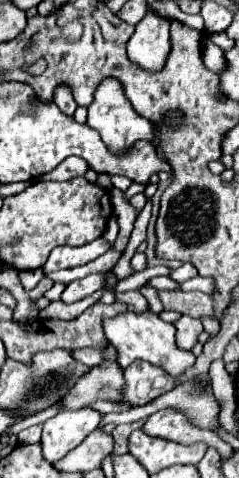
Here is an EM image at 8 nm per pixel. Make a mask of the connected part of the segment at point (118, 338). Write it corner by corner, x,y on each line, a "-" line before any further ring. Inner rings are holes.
126,310
124,314
118,314
114,318
106,318
104,320
104,334
106,334
106,340
112,342
118,348
118,360
116,362
118,362
120,368
126,368
134,360
146,360
154,366
160,366
162,370
166,370
172,376
180,376
196,360
192,352
176,350
176,340
174,340
176,328
172,324
160,320
150,310
140,312
140,314
136,314
132,310

